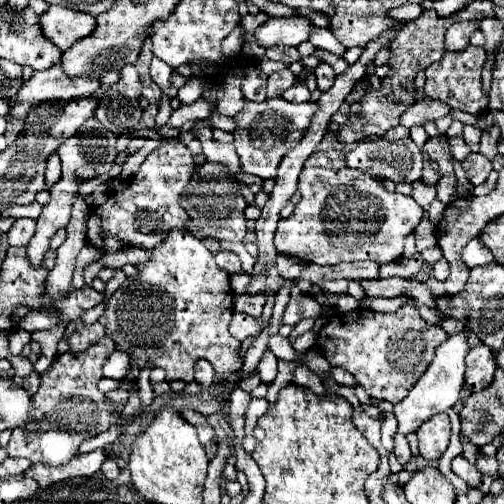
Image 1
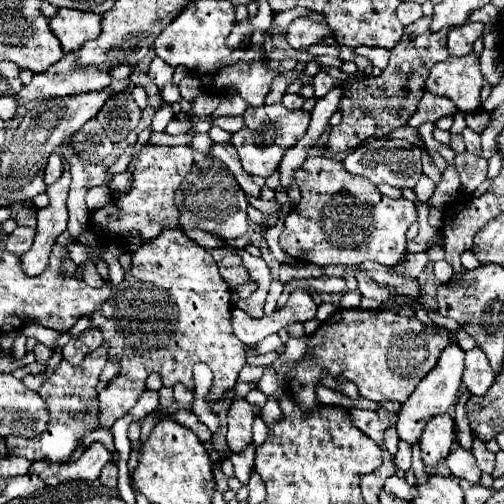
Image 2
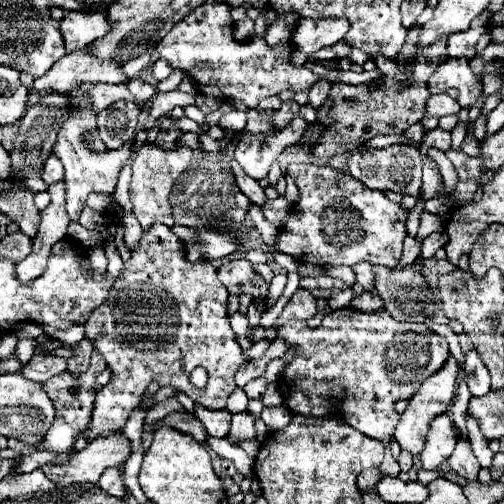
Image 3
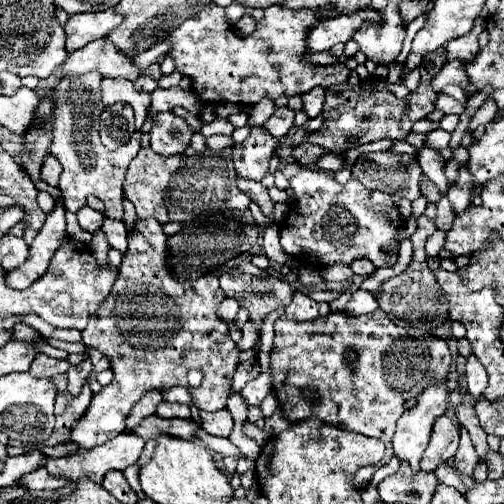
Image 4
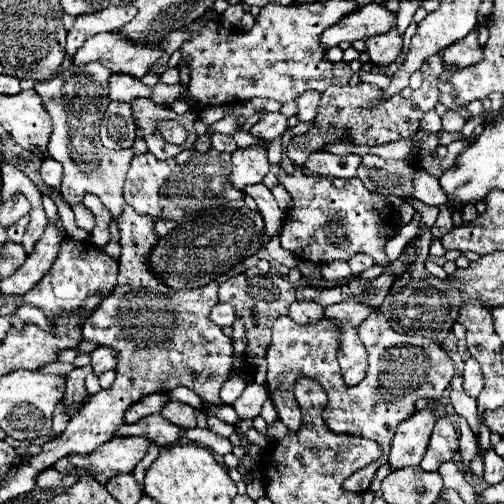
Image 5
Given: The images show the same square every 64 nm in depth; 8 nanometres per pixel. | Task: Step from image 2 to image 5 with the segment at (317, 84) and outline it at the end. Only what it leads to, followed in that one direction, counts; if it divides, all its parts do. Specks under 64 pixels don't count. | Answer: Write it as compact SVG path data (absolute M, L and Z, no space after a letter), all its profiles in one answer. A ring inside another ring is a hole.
M304 92L304 96L300 96L296 102L298 102L298 114L296 118L300 122L312 122L314 116L316 116L316 108L320 104L320 92Z

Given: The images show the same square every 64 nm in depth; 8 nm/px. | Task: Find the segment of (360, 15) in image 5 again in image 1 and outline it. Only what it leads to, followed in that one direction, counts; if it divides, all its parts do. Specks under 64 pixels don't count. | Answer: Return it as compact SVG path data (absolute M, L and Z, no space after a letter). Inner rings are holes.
M270 18L256 32L244 34L246 42L260 42L266 48L270 46L298 46L306 42L310 36L310 20L308 18Z

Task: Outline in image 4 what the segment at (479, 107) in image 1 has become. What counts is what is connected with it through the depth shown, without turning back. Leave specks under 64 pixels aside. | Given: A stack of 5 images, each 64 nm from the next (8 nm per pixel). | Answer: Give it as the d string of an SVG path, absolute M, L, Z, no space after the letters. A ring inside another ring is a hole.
M460 60L447 61L440 72L432 78L432 88L440 92L444 86L456 84L464 90L468 90L468 76L466 76L466 64Z

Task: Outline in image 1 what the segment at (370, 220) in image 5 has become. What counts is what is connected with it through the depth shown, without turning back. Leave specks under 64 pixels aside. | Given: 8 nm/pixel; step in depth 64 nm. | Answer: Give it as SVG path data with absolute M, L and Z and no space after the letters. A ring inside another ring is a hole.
M324 150L314 152L298 180L298 192L302 200L296 204L290 218L278 222L274 244L280 254L296 256L312 264L338 264L338 262L356 262L356 260L374 260L378 264L388 264L402 258L404 238L418 226L422 218L422 208L410 196L398 192L386 192L382 180L368 176L366 172L352 170L346 166L346 154L342 150Z

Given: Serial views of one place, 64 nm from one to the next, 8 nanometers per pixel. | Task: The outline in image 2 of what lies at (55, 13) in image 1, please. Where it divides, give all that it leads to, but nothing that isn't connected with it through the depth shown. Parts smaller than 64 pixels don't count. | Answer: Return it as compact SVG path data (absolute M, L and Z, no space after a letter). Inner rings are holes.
M62 8L58 16L50 20L50 28L62 42L64 52L74 52L84 42L96 38L98 32L102 32L100 22L102 22L100 14Z

